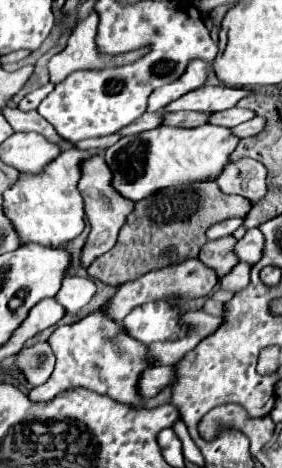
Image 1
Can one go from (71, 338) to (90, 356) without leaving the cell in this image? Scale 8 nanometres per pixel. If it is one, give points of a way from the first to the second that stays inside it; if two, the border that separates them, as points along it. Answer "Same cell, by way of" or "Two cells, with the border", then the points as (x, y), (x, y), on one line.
Same cell, by way of (81, 347)

